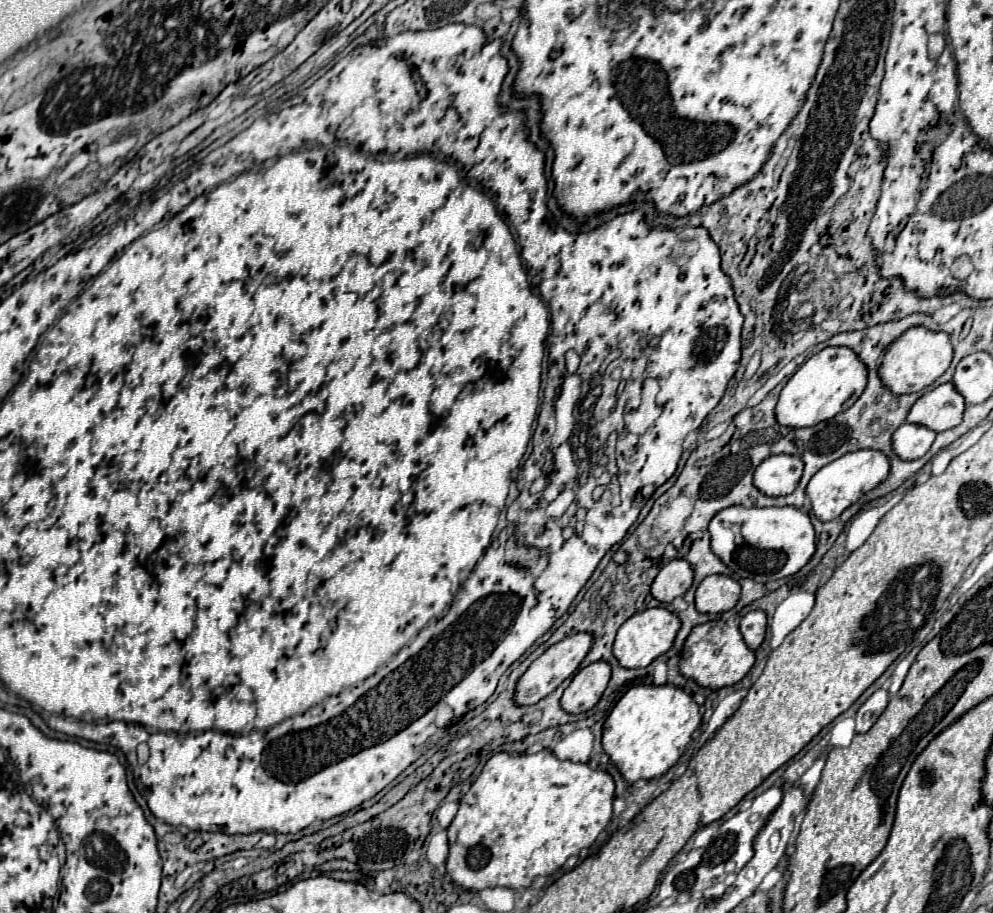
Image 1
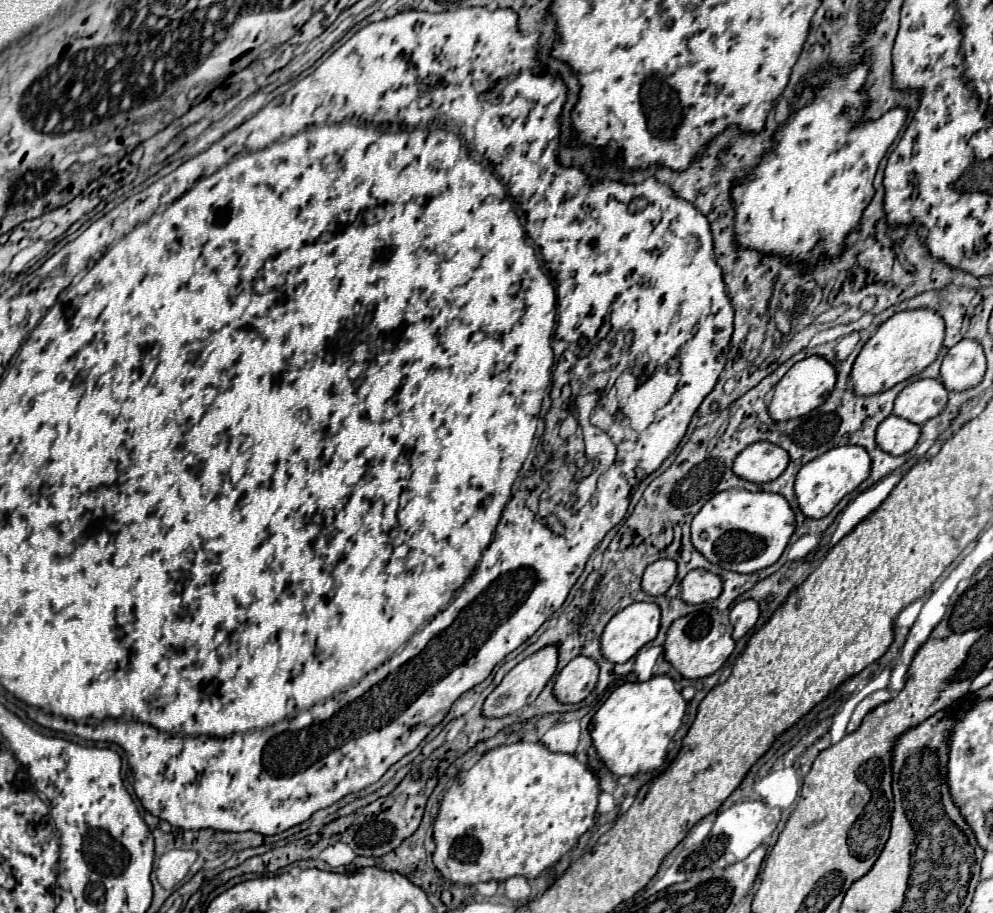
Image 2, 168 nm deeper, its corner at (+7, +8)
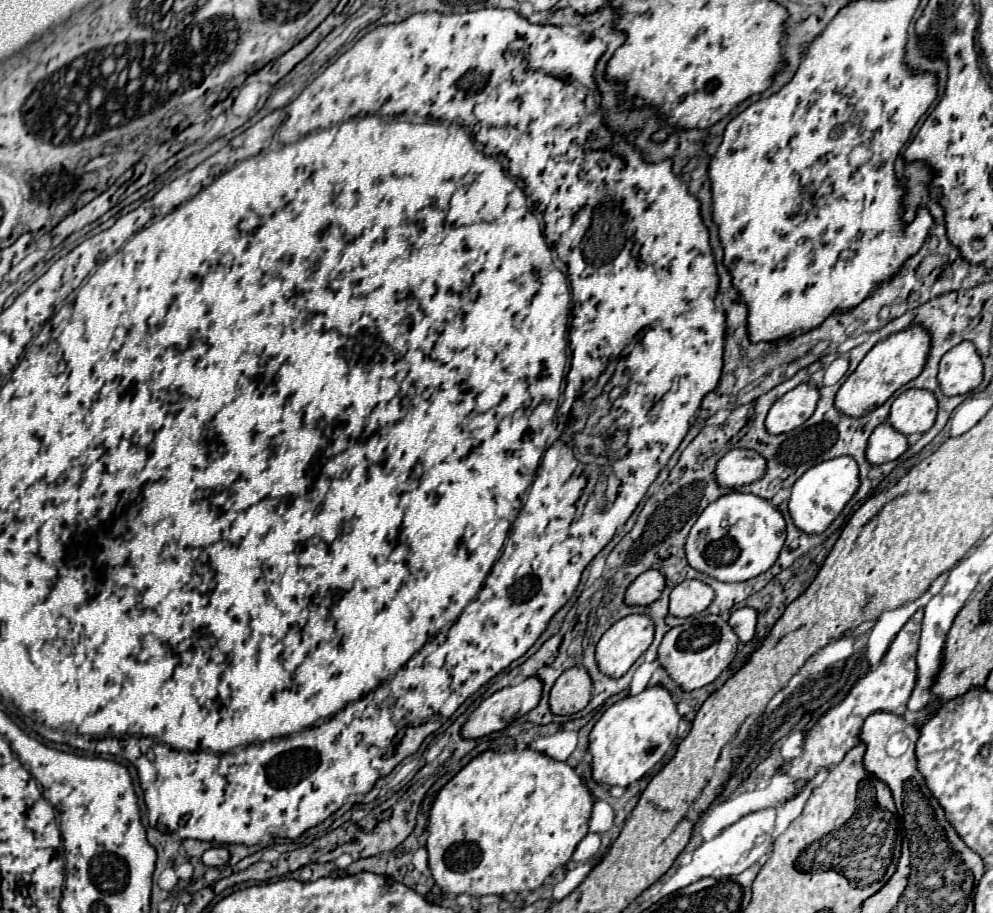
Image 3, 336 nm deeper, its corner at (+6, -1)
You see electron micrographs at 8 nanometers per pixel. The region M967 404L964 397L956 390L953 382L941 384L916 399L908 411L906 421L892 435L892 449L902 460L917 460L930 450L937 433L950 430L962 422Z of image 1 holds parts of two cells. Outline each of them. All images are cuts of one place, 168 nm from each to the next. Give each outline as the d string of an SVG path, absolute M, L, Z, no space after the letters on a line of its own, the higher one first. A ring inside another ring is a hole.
M953 382L941 384L916 399L908 411L906 421L941 433L962 422L967 404Z
M905 421L892 435L892 449L902 460L917 460L930 450L936 435L926 426Z

